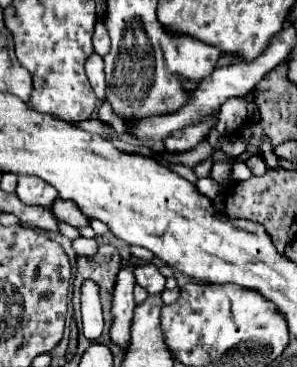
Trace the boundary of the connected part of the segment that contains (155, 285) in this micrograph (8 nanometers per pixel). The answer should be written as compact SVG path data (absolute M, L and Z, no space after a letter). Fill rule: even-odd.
M146 263L146 265L138 265L136 267L136 281L138 285L142 285L150 295L160 295L164 291L164 275L160 273L160 269L154 263Z

